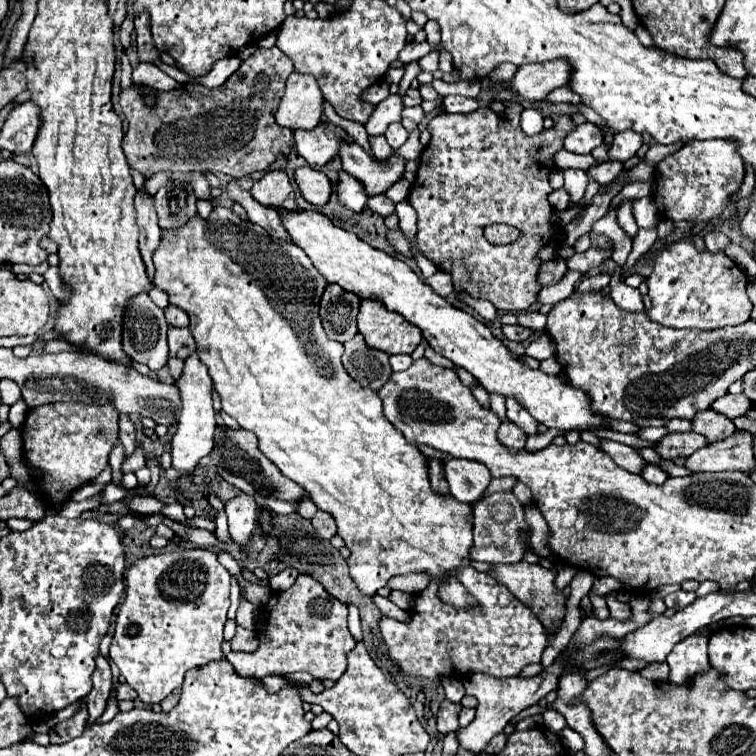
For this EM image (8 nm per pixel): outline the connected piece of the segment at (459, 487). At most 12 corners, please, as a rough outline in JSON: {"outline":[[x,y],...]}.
{"outline":[[451,458],[445,478],[459,502],[473,504],[491,472],[481,462]]}

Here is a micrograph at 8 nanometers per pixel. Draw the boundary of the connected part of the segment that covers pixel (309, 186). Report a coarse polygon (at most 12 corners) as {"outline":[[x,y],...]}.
{"outline":[[315,168],[295,170],[301,196],[321,208],[331,182]]}

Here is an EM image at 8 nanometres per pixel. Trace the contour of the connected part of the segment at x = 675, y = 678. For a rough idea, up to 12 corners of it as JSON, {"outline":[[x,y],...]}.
{"outline":[[707,634],[677,642],[669,682],[689,682],[711,666]]}

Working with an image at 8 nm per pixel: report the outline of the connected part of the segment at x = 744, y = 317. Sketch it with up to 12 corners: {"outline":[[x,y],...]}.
{"outline":[[681,240],[655,256],[646,312],[663,326],[747,322],[745,272]]}

